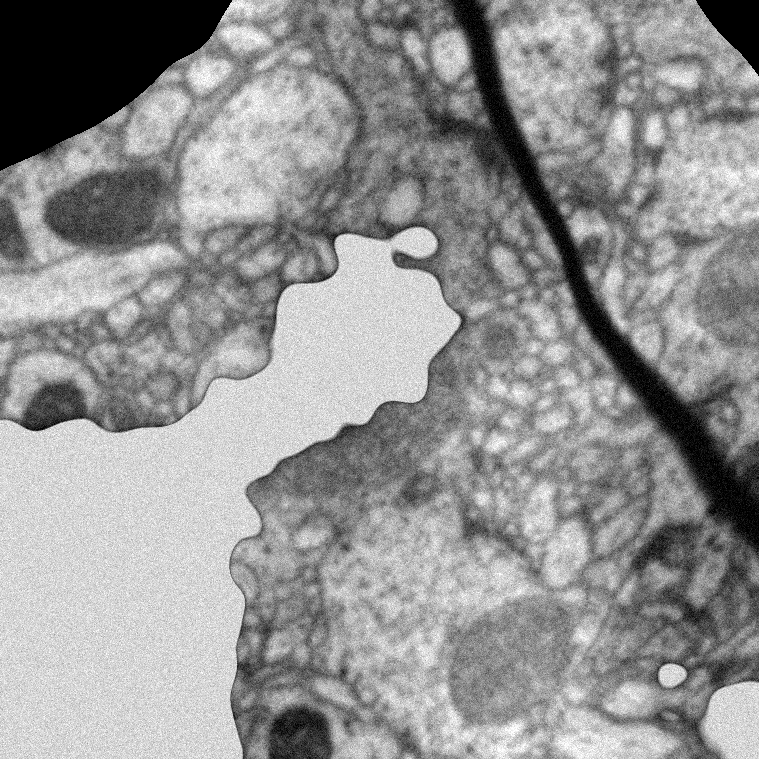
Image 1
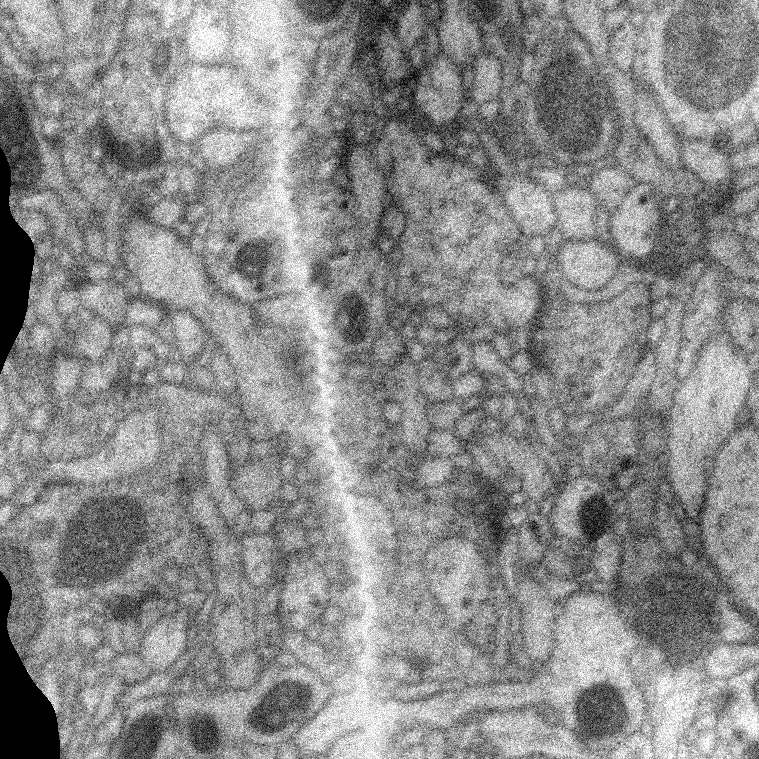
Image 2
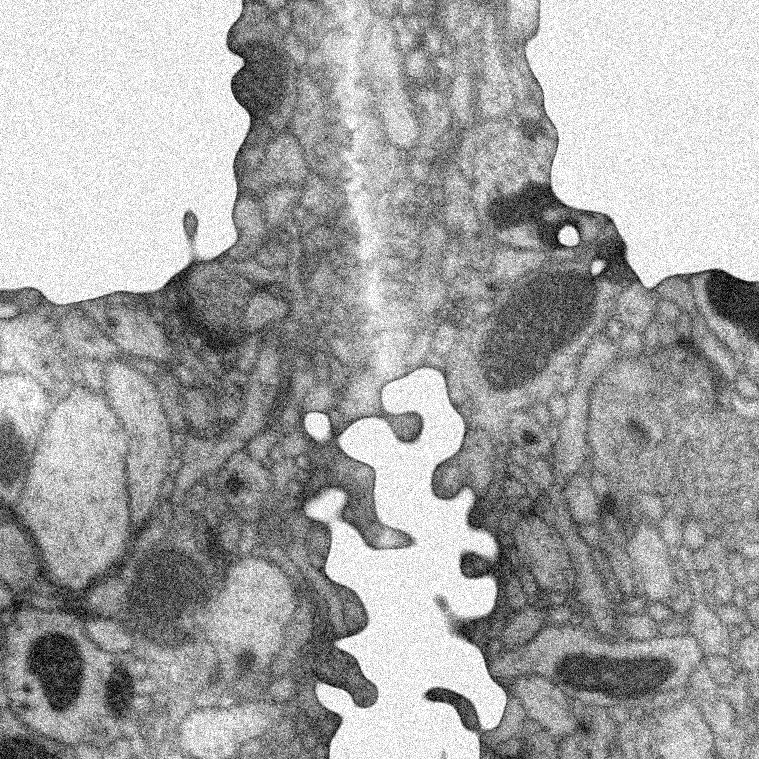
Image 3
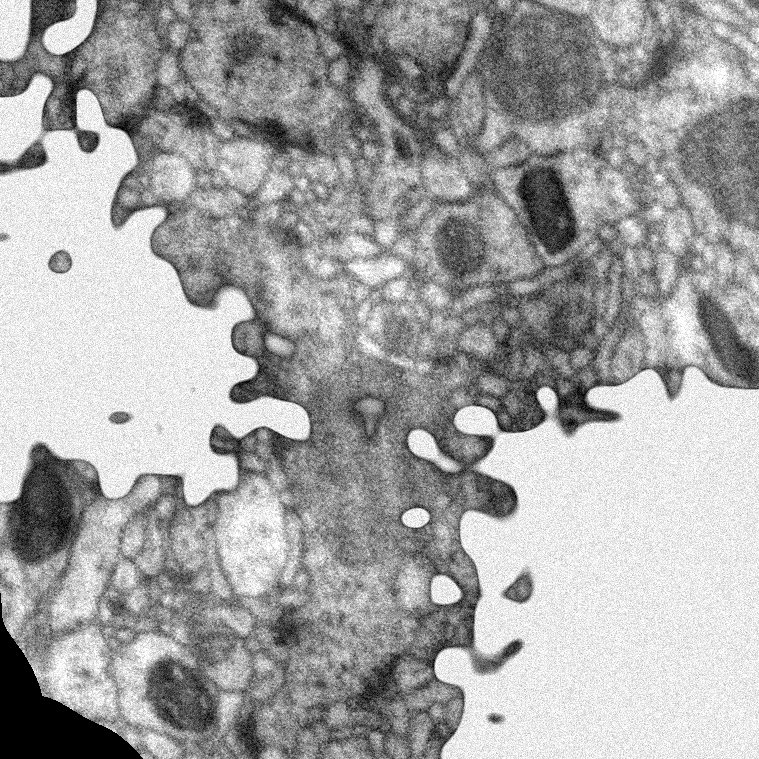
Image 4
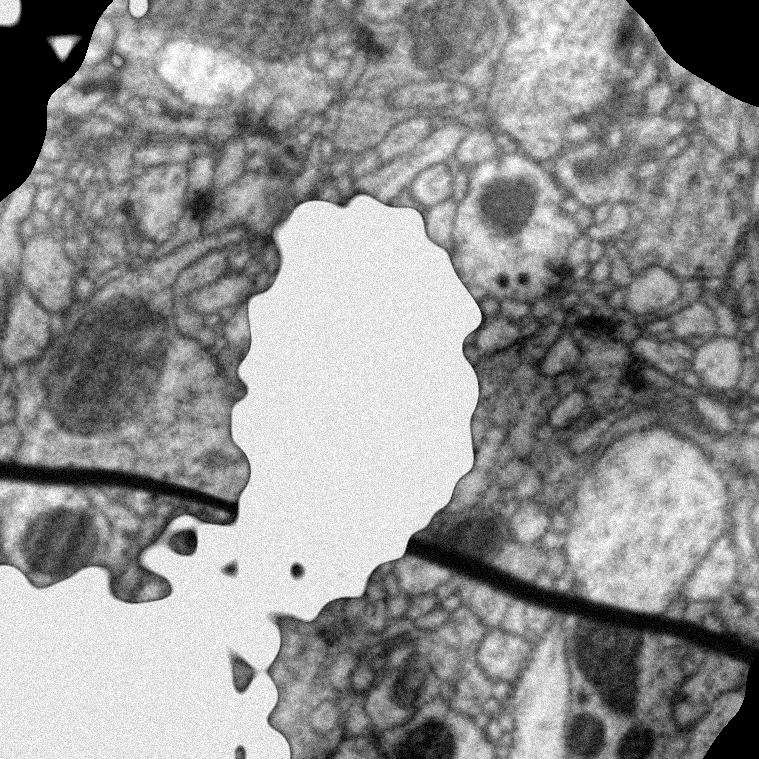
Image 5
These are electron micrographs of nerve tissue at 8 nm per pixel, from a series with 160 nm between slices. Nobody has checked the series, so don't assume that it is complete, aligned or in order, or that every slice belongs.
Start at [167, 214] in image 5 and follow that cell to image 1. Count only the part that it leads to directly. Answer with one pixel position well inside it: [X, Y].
[656, 577]

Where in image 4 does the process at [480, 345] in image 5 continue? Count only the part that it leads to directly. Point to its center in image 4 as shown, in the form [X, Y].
[373, 273]

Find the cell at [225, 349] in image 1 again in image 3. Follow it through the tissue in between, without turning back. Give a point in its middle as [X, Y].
[247, 622]

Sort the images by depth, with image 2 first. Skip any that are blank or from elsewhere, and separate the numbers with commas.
2, 3, 4, 1, 5

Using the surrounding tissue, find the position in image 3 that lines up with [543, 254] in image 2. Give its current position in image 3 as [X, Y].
[287, 232]

